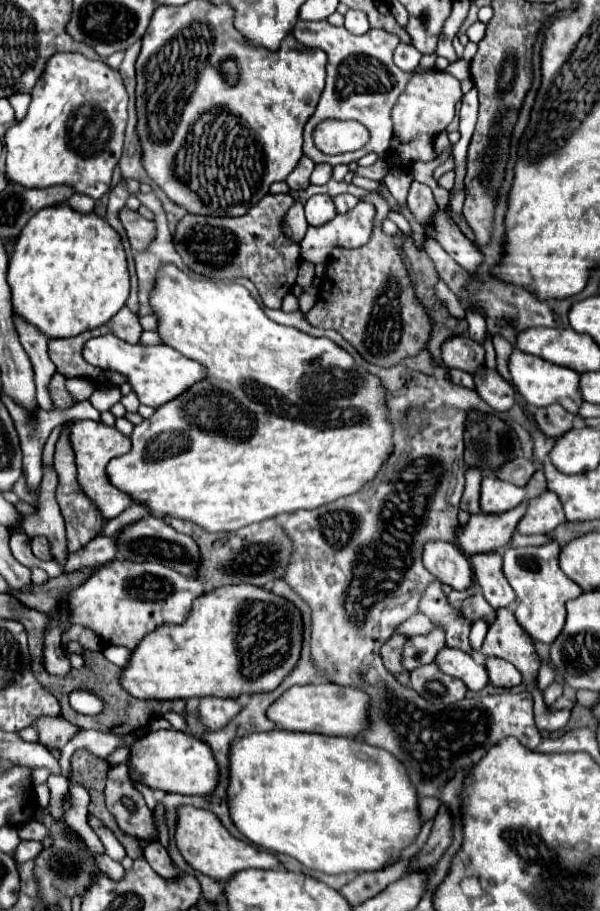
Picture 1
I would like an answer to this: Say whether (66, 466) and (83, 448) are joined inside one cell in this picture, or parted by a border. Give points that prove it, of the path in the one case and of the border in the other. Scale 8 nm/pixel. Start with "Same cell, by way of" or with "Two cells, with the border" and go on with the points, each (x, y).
Two cells, with the border (73, 423), (70, 442), (76, 455), (78, 482), (84, 494), (94, 502), (98, 510), (101, 510), (102, 516), (107, 518), (107, 520)

